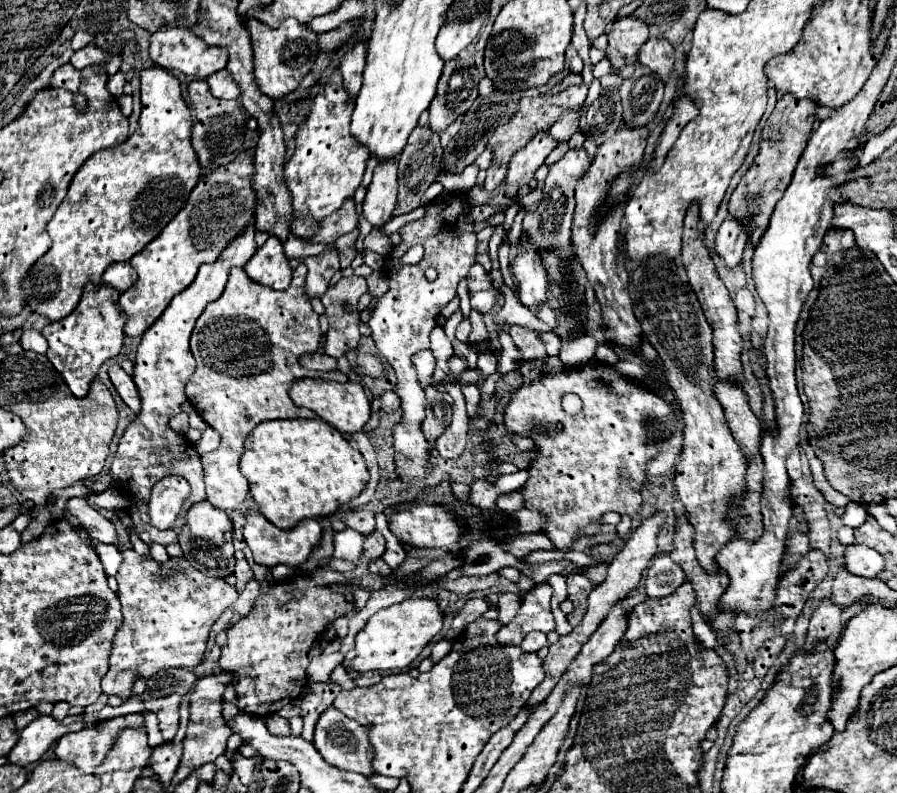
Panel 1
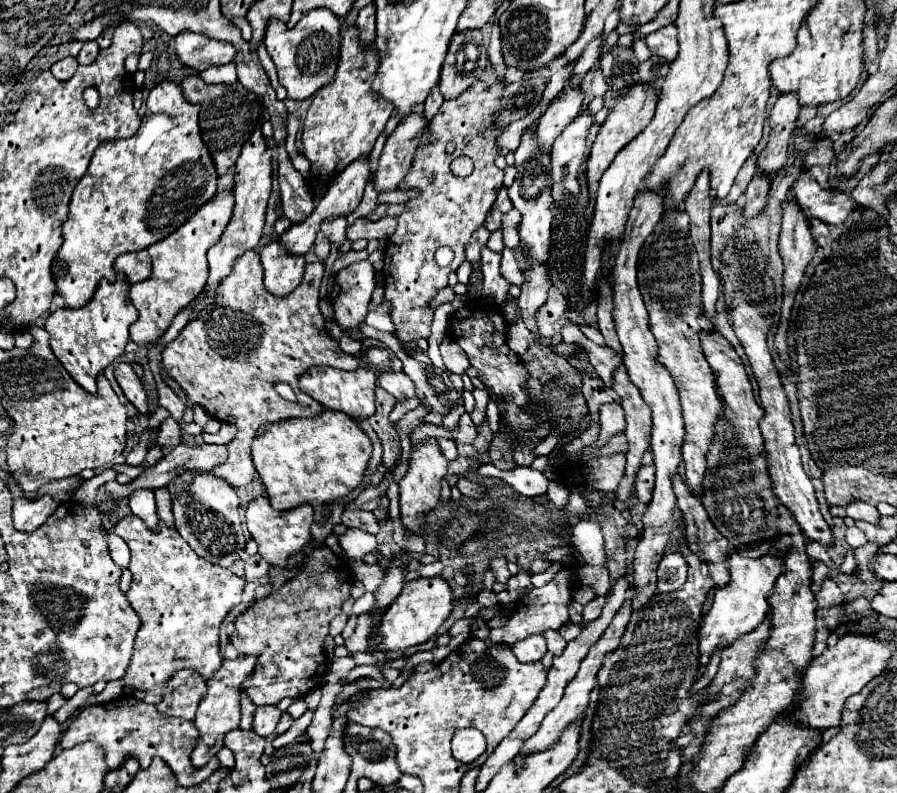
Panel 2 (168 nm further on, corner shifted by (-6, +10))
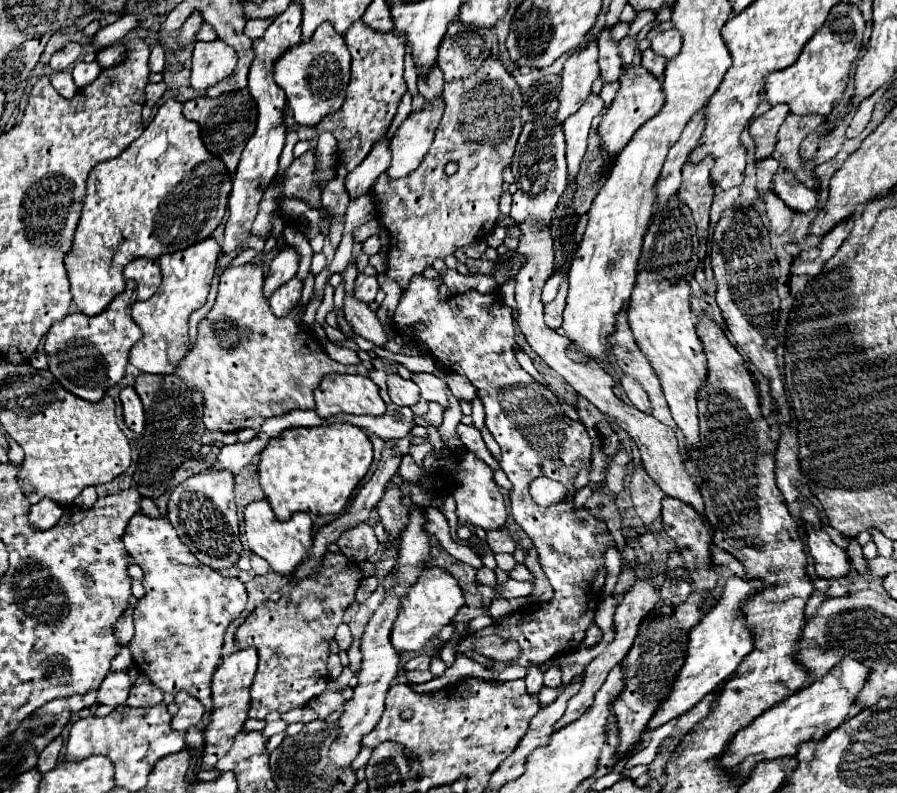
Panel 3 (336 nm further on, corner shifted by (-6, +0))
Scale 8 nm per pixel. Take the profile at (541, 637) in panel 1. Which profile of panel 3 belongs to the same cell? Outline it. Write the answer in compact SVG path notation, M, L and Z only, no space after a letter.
M530 663L526 667L528 675L524 677L524 681L526 681L526 689L530 693L538 693L540 687L542 687L542 669L540 667L542 667L542 663Z

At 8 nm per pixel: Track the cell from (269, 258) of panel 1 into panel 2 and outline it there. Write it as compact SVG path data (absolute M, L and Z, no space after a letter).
M278 241L266 245L260 259L264 265L264 285L274 297L286 297L302 283L306 267L304 257L288 255Z

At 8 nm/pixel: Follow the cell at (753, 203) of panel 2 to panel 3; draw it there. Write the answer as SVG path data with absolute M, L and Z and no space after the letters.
M768 157L768 159L762 159L756 163L756 189L758 189L758 195L762 197L764 193L768 193L772 189L772 177L778 169L778 161L774 157Z

